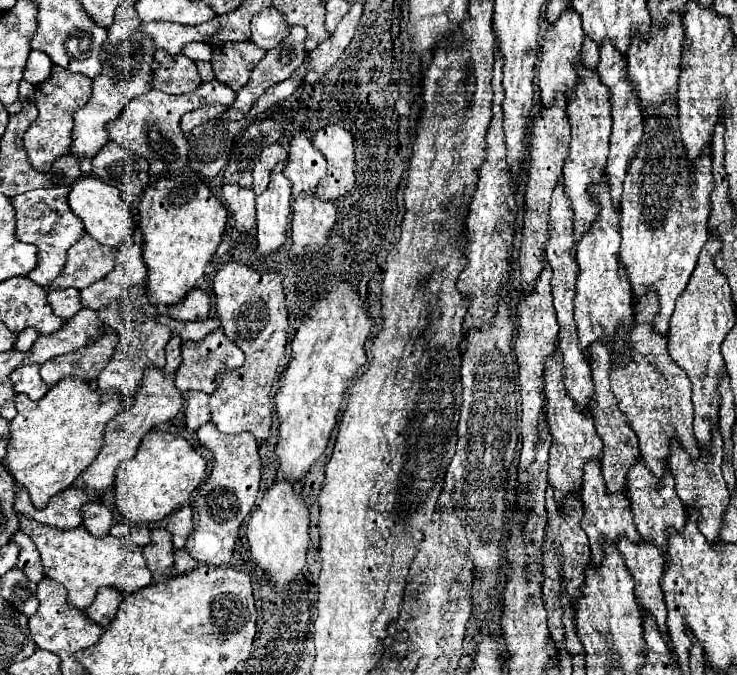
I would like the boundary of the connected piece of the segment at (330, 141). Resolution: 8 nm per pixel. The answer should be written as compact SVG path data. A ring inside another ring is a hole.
M337 125L321 127L313 137L315 149L321 151L321 155L327 161L327 175L317 187L317 197L321 201L337 201L349 191L355 189L355 149L353 149L353 135Z

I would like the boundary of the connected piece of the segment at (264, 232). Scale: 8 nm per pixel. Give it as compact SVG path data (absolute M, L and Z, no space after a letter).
M285 161L275 165L271 183L255 201L257 209L257 257L277 251L285 243L285 227L291 213L291 183L283 175Z

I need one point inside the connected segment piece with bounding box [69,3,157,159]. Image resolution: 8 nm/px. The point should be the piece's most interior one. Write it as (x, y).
(127, 73)

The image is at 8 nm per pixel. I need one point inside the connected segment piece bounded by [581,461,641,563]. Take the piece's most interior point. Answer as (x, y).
(605, 517)

